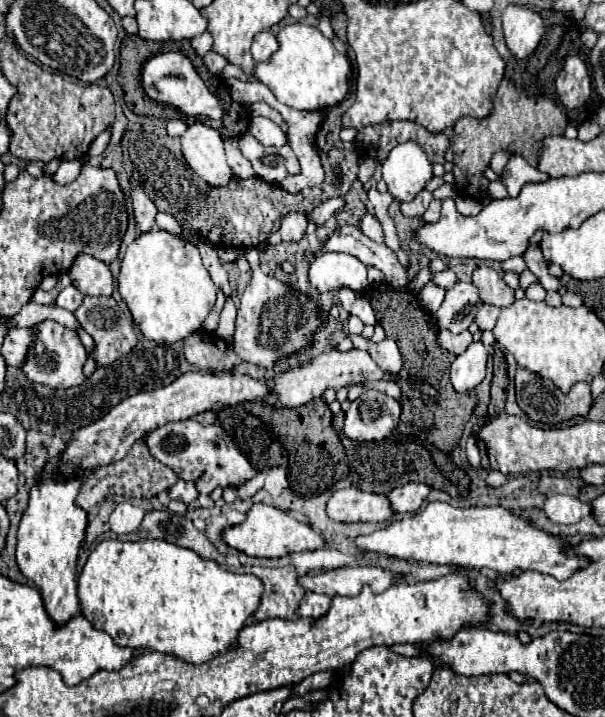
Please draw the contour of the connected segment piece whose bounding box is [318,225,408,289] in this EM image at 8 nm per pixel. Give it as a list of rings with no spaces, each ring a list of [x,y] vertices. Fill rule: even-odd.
[[[342,225],[324,243],[318,253],[350,253],[358,257],[364,265],[376,267],[386,275],[386,281],[394,289],[404,289],[408,285],[408,271],[400,265],[396,255],[384,245],[370,241],[358,227]]]

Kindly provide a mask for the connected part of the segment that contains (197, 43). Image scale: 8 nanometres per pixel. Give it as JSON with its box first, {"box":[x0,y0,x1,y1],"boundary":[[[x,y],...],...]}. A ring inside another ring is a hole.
{"box":[190,31,214,57],"boundary":[[[206,31],[206,33],[202,33],[200,37],[194,37],[190,43],[192,43],[194,51],[196,51],[200,57],[204,57],[206,53],[212,51],[212,43],[214,43],[214,41],[212,41],[212,35]]]}

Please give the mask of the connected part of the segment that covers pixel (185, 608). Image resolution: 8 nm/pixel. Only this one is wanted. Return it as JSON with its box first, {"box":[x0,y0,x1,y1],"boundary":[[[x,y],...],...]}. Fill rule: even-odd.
{"box":[78,539,262,663],"boundary":[[[106,539],[86,559],[78,577],[78,599],[82,615],[94,629],[108,633],[116,645],[130,649],[152,649],[186,663],[204,663],[216,653],[236,647],[236,633],[256,611],[262,595],[262,583],[254,575],[240,575],[222,569],[218,563],[172,545],[164,539],[116,541]]]}

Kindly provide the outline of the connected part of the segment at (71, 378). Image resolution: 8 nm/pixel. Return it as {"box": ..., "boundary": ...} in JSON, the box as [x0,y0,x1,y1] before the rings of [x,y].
{"box":[22,321,88,389],"boundary":[[[42,321],[42,323],[38,323],[38,337],[36,337],[34,349],[32,349],[32,353],[28,353],[28,361],[24,363],[22,371],[30,381],[50,385],[54,389],[58,389],[58,387],[68,389],[68,387],[80,385],[86,379],[82,375],[82,367],[84,367],[86,359],[88,359],[88,353],[74,331],[66,329],[64,325],[60,325],[56,321]]]}

